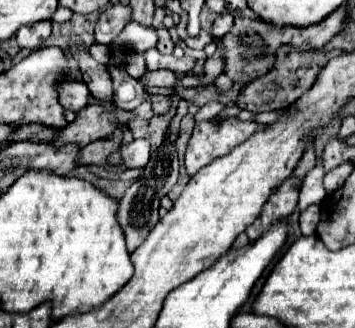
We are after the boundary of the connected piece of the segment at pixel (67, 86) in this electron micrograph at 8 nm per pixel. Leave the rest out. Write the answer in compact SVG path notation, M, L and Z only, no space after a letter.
M70 78L68 82L64 80L58 88L58 94L60 94L60 104L66 106L66 110L72 110L72 112L86 108L88 102L90 102L90 92L88 92L86 84L82 84L74 78Z

